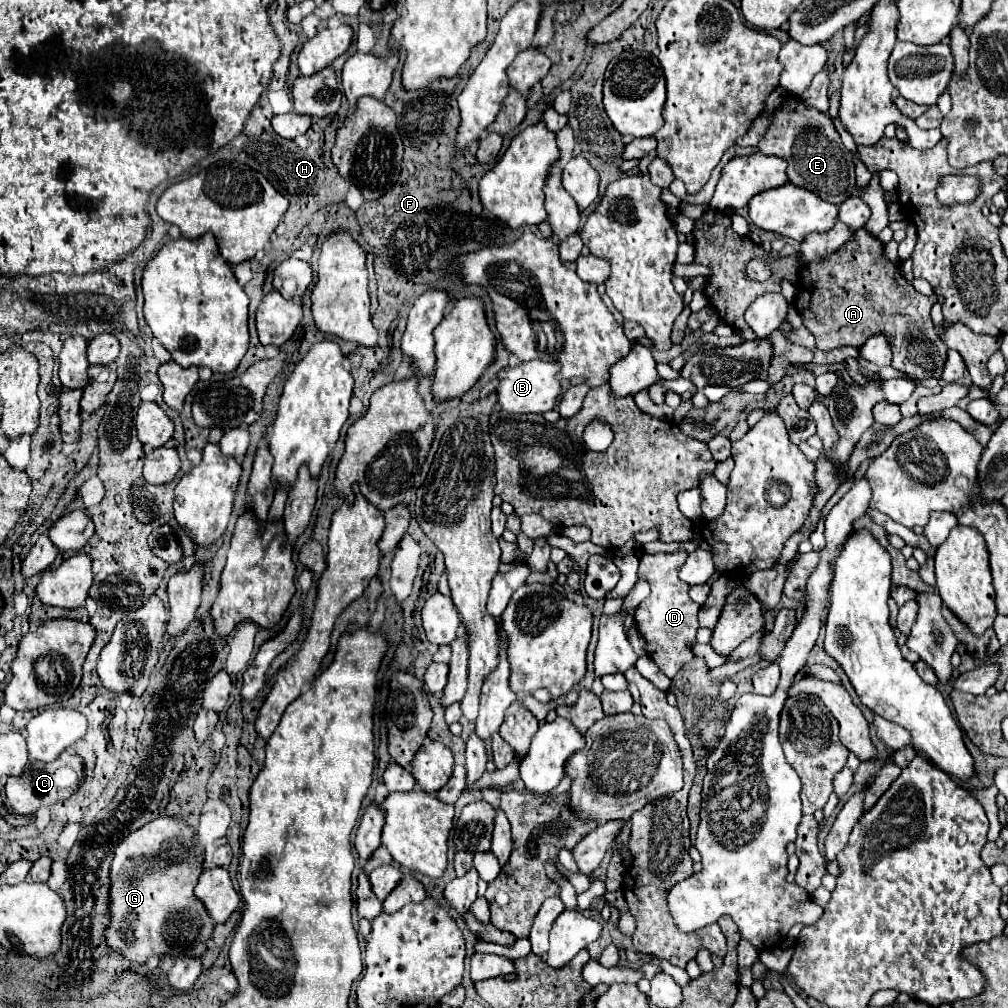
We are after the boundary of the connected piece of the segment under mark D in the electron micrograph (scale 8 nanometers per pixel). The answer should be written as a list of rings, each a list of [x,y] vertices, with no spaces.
[[[679,551],[679,553],[657,553],[657,555],[643,555],[641,561],[639,561],[639,579],[647,581],[651,585],[651,595],[639,603],[639,607],[635,609],[635,625],[639,629],[639,633],[643,635],[645,639],[645,651],[647,655],[653,659],[653,663],[669,677],[673,679],[677,675],[677,671],[689,663],[693,659],[693,643],[697,641],[695,635],[697,635],[697,629],[699,629],[699,605],[693,603],[687,595],[687,589],[689,585],[687,583],[681,583],[679,581],[679,569],[681,565],[685,563],[687,559],[687,553]]]

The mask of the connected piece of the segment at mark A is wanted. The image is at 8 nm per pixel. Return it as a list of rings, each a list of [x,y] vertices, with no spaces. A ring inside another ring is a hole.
[[[859,229],[855,235],[833,255],[833,259],[827,259],[825,263],[809,263],[801,269],[799,275],[799,291],[795,297],[795,307],[801,313],[805,327],[815,335],[817,347],[821,351],[837,349],[837,347],[861,347],[865,345],[865,339],[877,333],[885,333],[891,339],[893,349],[893,367],[901,373],[905,373],[911,379],[941,379],[943,367],[947,363],[947,347],[941,343],[937,329],[931,321],[929,309],[935,303],[935,295],[925,297],[917,293],[911,285],[905,283],[905,279],[899,273],[897,265],[887,263],[883,257],[883,245],[877,243],[877,239],[867,231]]]

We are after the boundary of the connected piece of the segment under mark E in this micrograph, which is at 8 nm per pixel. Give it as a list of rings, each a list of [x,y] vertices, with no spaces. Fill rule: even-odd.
[[[787,95],[781,107],[775,111],[773,125],[759,143],[759,149],[767,155],[777,155],[789,163],[787,177],[793,185],[809,189],[833,205],[841,205],[855,187],[855,169],[849,149],[839,139],[839,133],[829,115],[805,107],[795,95]],[[795,145],[795,163],[793,163]]]

